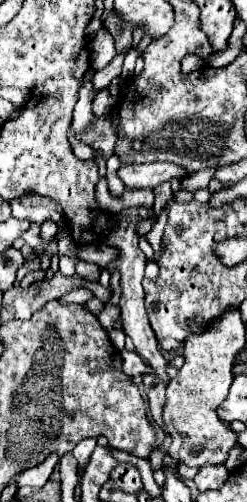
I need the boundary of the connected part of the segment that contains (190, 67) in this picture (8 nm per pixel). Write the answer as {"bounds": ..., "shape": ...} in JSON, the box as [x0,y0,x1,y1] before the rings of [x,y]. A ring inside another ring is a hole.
{"bounds":[181,56,205,74],"shape":[[[185,56],[183,62],[181,62],[181,70],[183,70],[185,74],[189,74],[189,72],[193,72],[193,70],[201,70],[203,66],[205,66],[205,60],[201,60],[199,56]]]}

